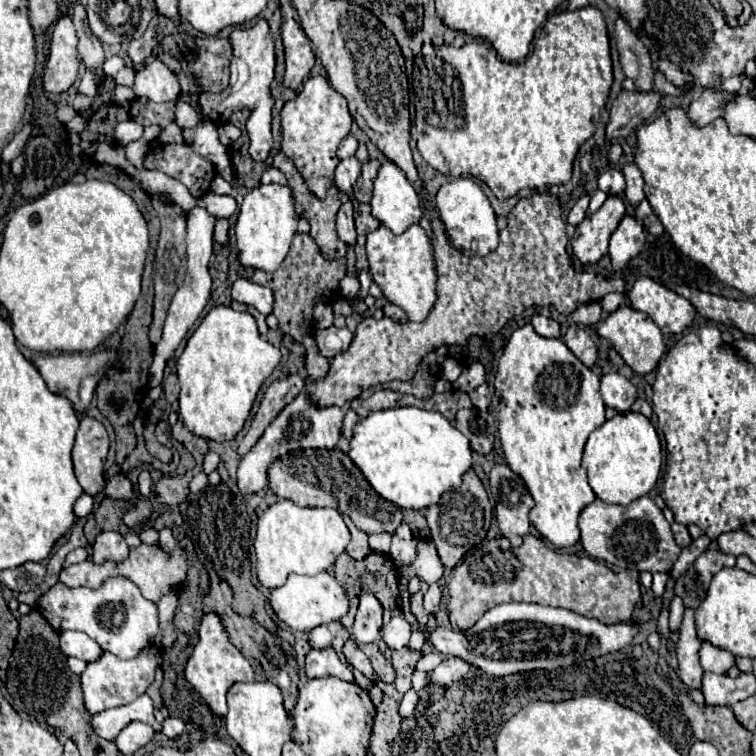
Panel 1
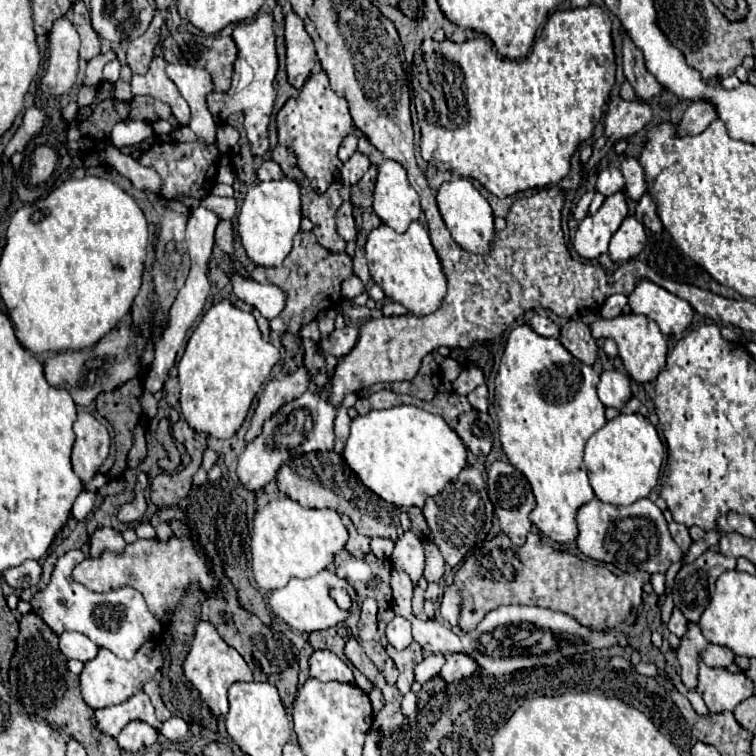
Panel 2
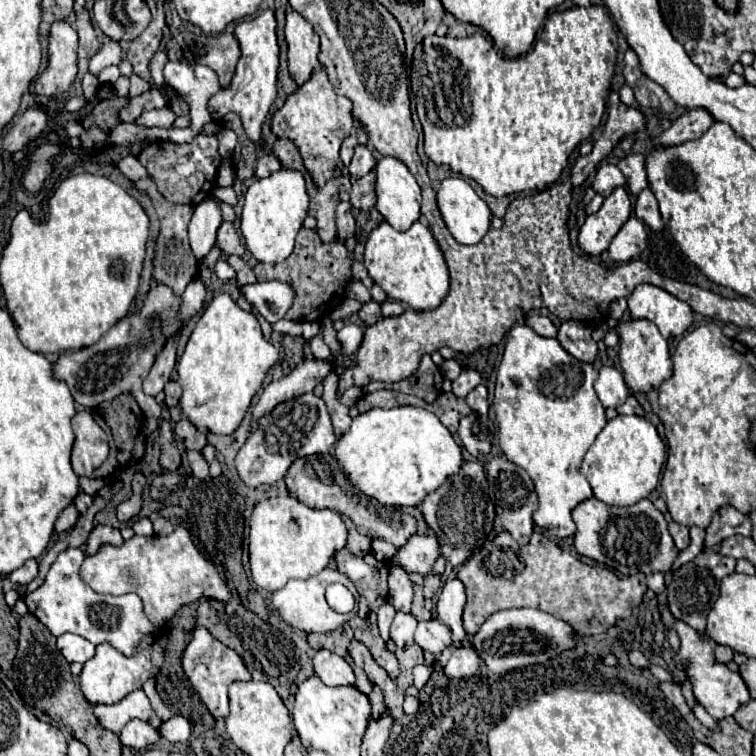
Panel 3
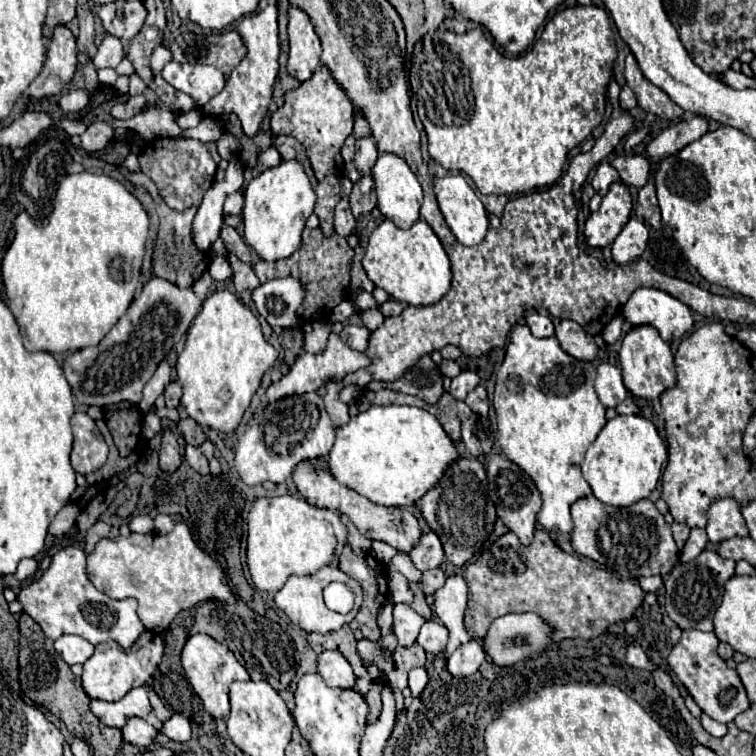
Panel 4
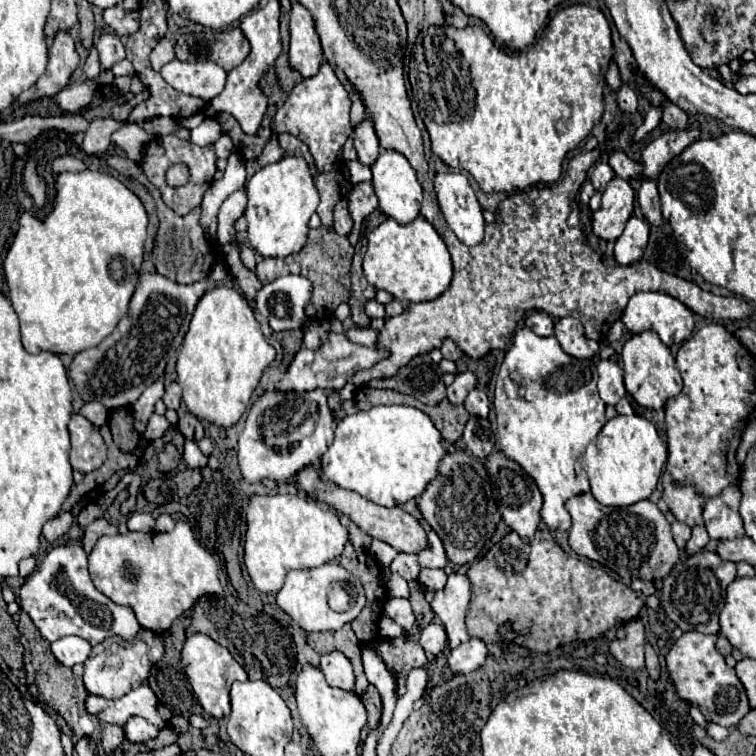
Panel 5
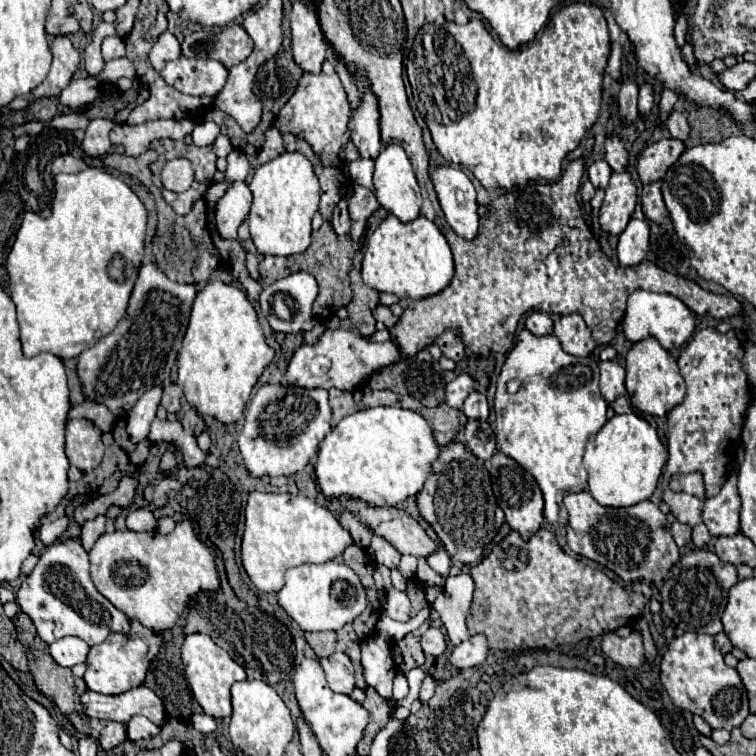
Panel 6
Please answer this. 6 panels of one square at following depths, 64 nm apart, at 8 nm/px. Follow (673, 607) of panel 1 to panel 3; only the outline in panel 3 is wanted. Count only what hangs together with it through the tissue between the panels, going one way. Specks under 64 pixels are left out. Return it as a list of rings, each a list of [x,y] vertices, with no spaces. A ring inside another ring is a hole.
[[[674,620],[674,622],[672,622],[672,628],[678,632],[680,642],[682,642],[682,648],[680,648],[680,652],[676,654],[674,662],[676,662],[676,666],[682,668],[682,670],[686,672],[686,676],[690,678],[690,682],[692,682],[692,686],[694,686],[694,696],[696,696],[696,700],[698,700],[698,702],[706,708],[706,712],[712,714],[716,720],[726,718],[726,716],[732,716],[744,702],[750,700],[750,692],[748,692],[748,686],[744,684],[742,676],[740,676],[738,672],[728,670],[726,664],[716,662],[716,658],[714,658],[714,648],[716,648],[716,644],[714,644],[708,636],[696,632],[694,628],[688,628],[688,624],[684,624],[682,620]]]

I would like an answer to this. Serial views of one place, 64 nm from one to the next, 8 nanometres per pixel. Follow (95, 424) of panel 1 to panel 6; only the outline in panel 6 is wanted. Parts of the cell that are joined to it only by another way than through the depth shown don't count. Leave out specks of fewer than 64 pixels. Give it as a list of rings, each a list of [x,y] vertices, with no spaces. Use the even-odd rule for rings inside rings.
[[[86,418],[70,420],[66,426],[66,456],[78,470],[94,470],[104,456],[100,428]]]

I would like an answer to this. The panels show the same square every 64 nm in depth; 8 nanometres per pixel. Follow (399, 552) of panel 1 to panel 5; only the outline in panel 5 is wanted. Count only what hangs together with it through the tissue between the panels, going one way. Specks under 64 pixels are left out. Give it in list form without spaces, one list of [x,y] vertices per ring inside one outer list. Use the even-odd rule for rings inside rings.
[[[431,530],[427,533],[428,548],[420,550],[416,556],[418,556],[418,564],[422,568],[444,568],[448,564],[448,558],[446,558],[446,552],[444,552],[444,546],[438,538],[438,534]]]

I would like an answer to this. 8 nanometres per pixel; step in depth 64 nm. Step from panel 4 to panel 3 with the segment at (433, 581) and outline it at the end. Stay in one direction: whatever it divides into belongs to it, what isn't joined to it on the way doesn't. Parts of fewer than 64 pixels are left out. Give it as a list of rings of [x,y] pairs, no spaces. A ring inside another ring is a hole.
[[[426,574],[426,578],[424,578],[424,594],[426,594],[426,598],[434,598],[434,596],[438,594],[440,588],[442,588],[442,580],[440,580],[440,576]]]

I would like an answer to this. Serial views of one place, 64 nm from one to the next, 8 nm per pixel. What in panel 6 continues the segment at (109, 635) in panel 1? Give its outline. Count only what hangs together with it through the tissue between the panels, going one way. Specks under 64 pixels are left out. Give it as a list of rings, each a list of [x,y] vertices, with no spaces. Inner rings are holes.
[[[62,540],[46,548],[40,556],[34,572],[24,578],[16,602],[26,612],[40,638],[48,644],[64,636],[78,636],[86,644],[96,646],[106,640],[110,632],[130,632],[130,618],[112,606],[90,580],[88,572],[88,552],[82,548],[80,540]]]

